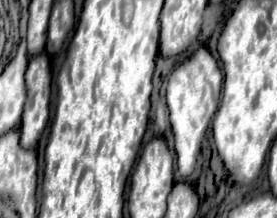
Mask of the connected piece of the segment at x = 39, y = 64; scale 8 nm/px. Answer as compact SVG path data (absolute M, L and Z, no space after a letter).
M45 52L37 54L37 58L29 58L27 72L27 102L21 118L21 146L35 148L41 132L49 120L49 96L51 96L51 72L49 58Z

